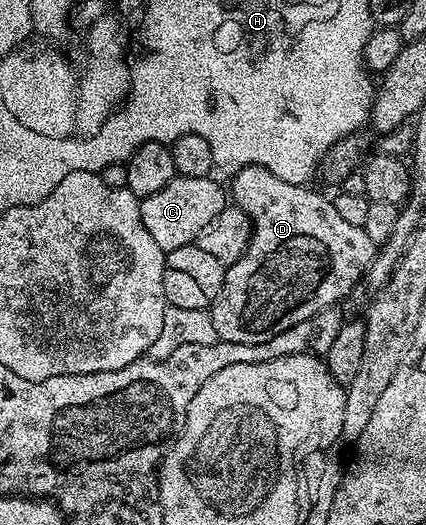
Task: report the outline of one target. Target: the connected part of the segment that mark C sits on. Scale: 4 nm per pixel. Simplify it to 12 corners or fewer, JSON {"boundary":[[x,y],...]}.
{"boundary":[[175,175],[141,198],[140,215],[168,254],[195,244],[227,205],[213,176]]}

